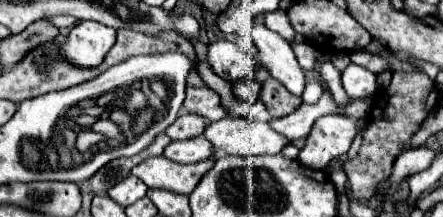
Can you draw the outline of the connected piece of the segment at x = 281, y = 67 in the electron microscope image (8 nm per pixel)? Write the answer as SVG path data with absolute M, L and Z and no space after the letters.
M254 20L248 36L256 42L260 54L258 60L268 68L270 76L284 84L292 94L302 96L304 92L304 74L292 52L292 46L274 30L266 28L262 22Z

